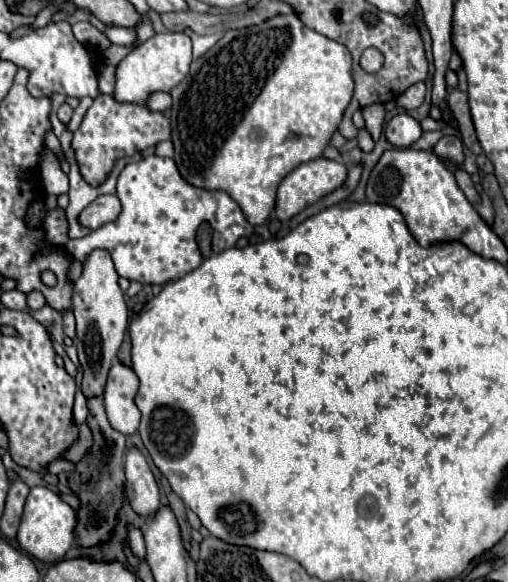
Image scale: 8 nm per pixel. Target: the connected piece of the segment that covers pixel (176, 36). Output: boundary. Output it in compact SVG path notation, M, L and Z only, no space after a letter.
M156 33L152 39L148 39L146 43L134 47L116 67L116 85L112 91L112 97L118 103L134 103L134 105L146 105L148 97L156 91L166 91L170 93L188 73L192 63L192 41L186 33Z

